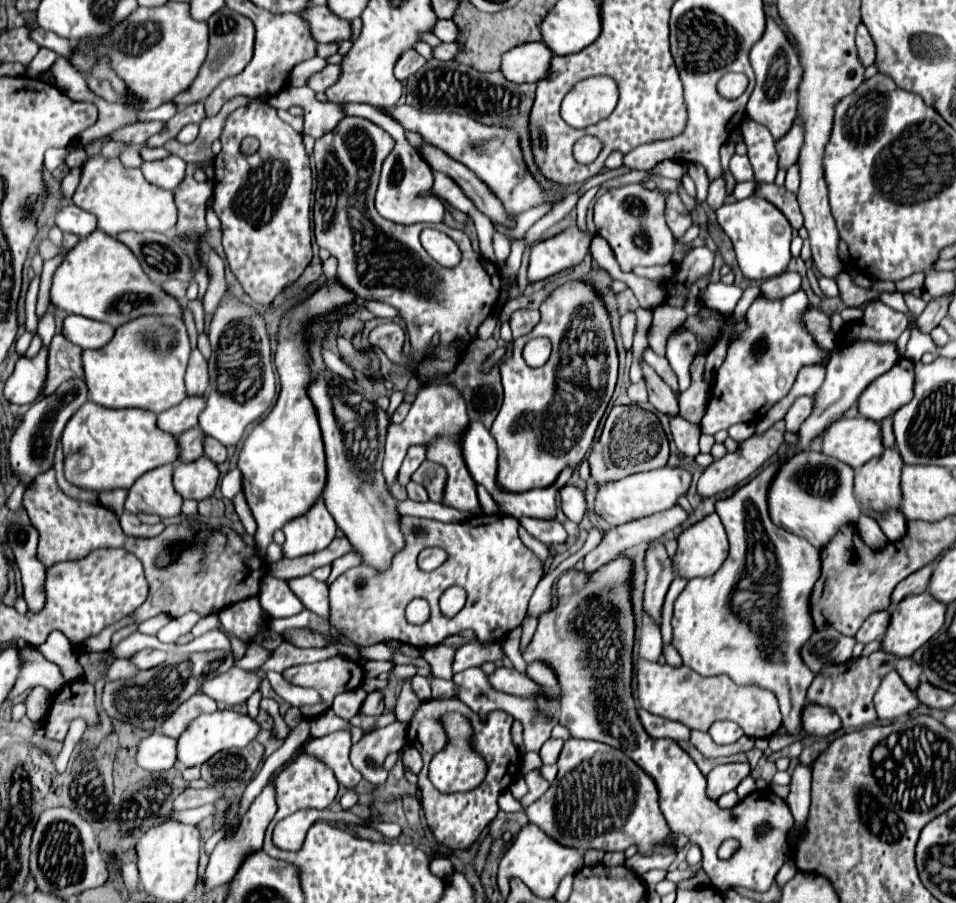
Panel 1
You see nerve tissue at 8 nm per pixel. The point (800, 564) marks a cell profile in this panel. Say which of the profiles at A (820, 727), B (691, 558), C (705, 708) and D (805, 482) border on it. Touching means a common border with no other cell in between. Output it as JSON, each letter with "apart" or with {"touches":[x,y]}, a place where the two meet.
{"A":{"touches":[800,718]},"B":{"touches":[728,549]},"C":{"touches":[740,685]},"D":{"touches":[777,525]}}

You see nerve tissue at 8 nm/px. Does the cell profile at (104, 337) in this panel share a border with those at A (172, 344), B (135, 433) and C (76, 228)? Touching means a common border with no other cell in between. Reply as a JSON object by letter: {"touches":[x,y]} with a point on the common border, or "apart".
{"A":{"touches":[104,345]},"B":"apart","C":"apart"}

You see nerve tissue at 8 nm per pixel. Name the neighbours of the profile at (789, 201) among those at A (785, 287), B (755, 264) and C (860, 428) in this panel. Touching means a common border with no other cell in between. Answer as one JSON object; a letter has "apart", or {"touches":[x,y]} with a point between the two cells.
{"A":"apart","B":{"touches":[775,207]},"C":"apart"}

